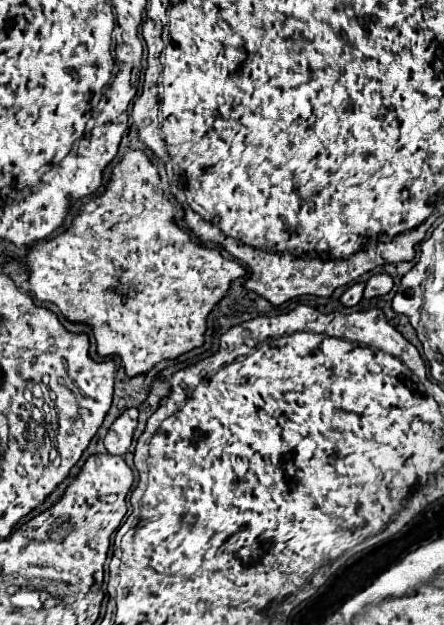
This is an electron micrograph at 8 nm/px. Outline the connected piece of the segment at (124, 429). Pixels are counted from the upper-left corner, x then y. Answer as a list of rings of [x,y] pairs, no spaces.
[[[128,407],[108,429],[106,437],[104,437],[104,445],[106,451],[110,455],[124,455],[132,443],[132,435],[134,429],[138,425],[138,409],[136,407]]]

